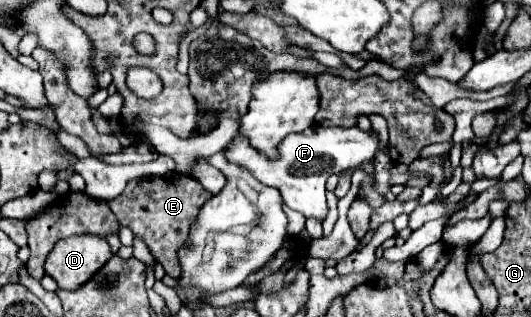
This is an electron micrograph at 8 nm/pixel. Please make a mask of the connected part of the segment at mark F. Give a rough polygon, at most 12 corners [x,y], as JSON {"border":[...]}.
{"border":[[312,125],[278,157],[240,133],[226,161],[304,217],[324,219],[326,179],[372,159],[378,135]]}

